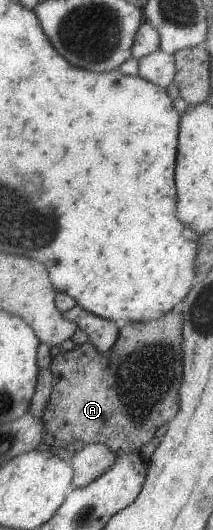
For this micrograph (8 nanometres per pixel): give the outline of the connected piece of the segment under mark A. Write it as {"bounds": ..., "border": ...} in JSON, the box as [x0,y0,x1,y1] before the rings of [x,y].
{"bounds":[40,309,182,456],"border":[[[171,309],[167,313],[160,315],[157,319],[133,323],[126,322],[119,327],[119,335],[115,343],[103,353],[98,352],[96,347],[91,345],[89,341],[78,346],[73,346],[70,351],[59,352],[50,359],[50,366],[48,369],[52,374],[52,388],[50,389],[50,396],[43,411],[41,411],[40,418],[44,423],[45,433],[51,433],[55,439],[61,439],[65,442],[73,443],[76,440],[82,440],[85,444],[103,444],[106,445],[115,456],[126,454],[127,452],[138,451],[139,445],[149,441],[151,435],[155,433],[155,429],[163,423],[167,423],[175,413],[177,413],[177,389],[181,383],[181,321],[182,317],[178,309]]]}

